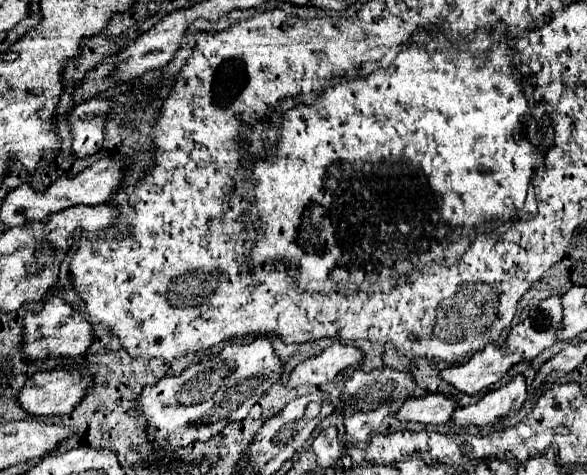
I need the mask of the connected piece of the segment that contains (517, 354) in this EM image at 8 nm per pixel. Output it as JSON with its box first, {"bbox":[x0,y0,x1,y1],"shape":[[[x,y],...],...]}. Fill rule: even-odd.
{"bbox":[440,296,562,394],"shape":[[[552,296],[544,302],[540,302],[538,306],[538,316],[532,314],[528,316],[524,322],[520,322],[518,326],[514,326],[504,342],[504,346],[494,346],[494,344],[488,344],[482,352],[476,352],[466,364],[460,364],[460,366],[452,366],[452,368],[446,368],[444,372],[440,372],[440,378],[448,384],[452,384],[456,390],[460,392],[466,392],[466,394],[476,394],[480,392],[482,388],[488,388],[492,386],[494,382],[498,382],[510,366],[518,364],[520,360],[532,360],[536,358],[542,350],[550,348],[554,342],[556,342],[556,326],[560,326],[562,322],[562,306],[560,306],[560,298],[562,296]]]}

